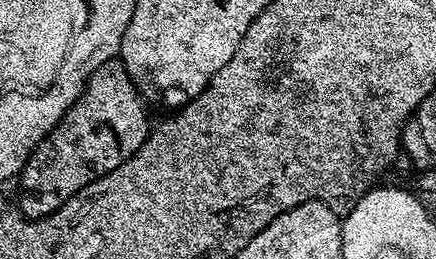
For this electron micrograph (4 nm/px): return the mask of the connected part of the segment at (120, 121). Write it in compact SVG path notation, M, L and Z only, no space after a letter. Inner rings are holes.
M121 60L100 63L100 67L92 71L80 99L76 99L76 103L64 115L61 123L34 148L28 163L21 171L22 194L16 197L16 204L25 217L33 219L52 215L61 205L68 203L72 195L88 187L88 183L100 179L106 173L116 171L116 167L120 167L128 159L132 159L136 151L140 151L140 147L146 142L146 136L152 132L152 121L146 118L141 96L143 97L143 94L122 66Z

